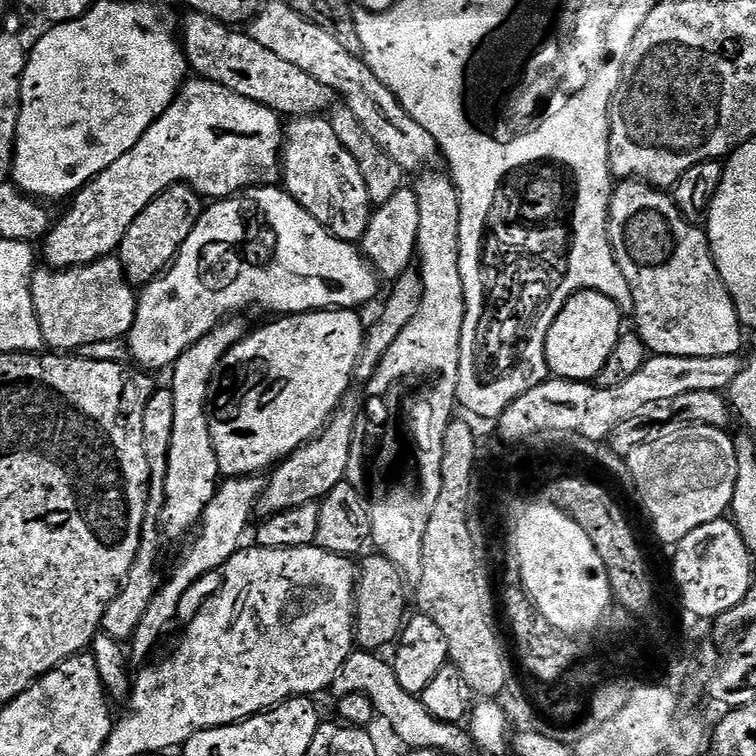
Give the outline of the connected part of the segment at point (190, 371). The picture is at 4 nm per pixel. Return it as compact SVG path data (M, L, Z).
M236 318L225 319L214 330L210 330L210 334L198 338L198 342L194 342L194 346L185 350L170 369L170 391L174 398L174 430L170 434L164 505L158 524L163 535L165 532L172 540L182 539L188 531L191 533L199 525L200 517L203 516L210 498L214 498L222 480L214 442L210 438L208 384L212 381L218 362L222 362L228 351L246 335L246 328L238 321Z

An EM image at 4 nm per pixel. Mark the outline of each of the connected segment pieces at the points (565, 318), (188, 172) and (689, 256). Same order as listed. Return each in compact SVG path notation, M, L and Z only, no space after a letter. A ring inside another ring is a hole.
M573 292L554 318L550 334L546 334L549 373L562 380L595 381L610 354L614 354L614 346L622 335L620 319L620 305L611 296L601 292Z
M189 79L181 87L174 103L149 126L142 138L138 138L133 148L71 197L67 205L68 213L57 224L55 221L49 227L48 235L43 237L43 263L57 270L81 268L83 264L93 264L95 260L113 255L119 249L122 238L126 238L130 222L134 222L134 218L138 218L138 214L142 214L142 210L146 210L146 206L154 202L158 194L173 184L187 184L200 197L212 202L237 196L248 188L279 185L282 180L284 129L282 117L274 110L250 98L242 98L242 94L234 94L213 80Z
M639 180L617 183L612 190L612 205L608 211L608 236L612 240L614 262L620 272L626 274L626 287L636 316L635 331L649 353L714 358L735 356L741 351L739 348L744 336L740 333L740 316L712 257L707 231L699 224L690 223L667 191L657 190Z

